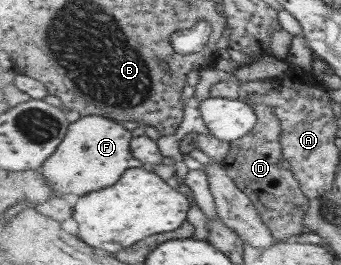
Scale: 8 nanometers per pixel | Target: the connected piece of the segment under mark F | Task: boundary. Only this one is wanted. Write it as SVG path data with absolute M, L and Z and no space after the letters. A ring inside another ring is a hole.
M98 115L81 116L70 123L68 134L56 152L42 166L50 186L54 186L54 196L88 196L88 192L114 186L128 169L144 166L142 160L132 152L132 132L116 120Z

